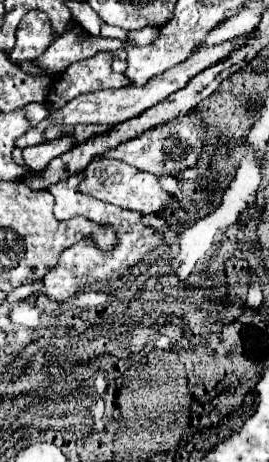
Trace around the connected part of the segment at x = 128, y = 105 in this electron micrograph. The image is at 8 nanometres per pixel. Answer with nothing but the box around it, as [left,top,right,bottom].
[17,36,247,148]

